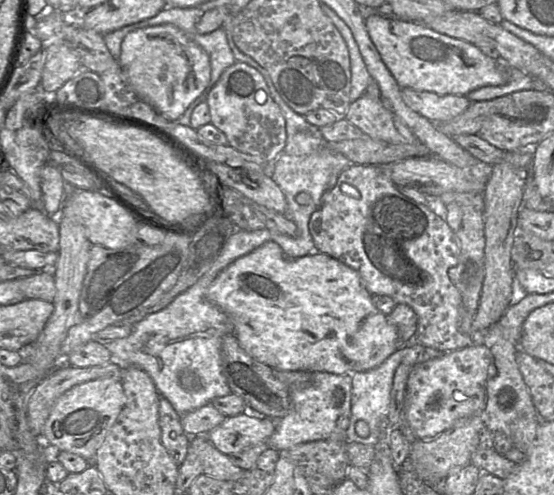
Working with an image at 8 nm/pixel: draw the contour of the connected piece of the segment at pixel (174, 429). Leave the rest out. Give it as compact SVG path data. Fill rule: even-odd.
M160 397L159 401L158 422L161 442L173 461L180 466L185 460L191 437L184 432L180 416L164 397Z

